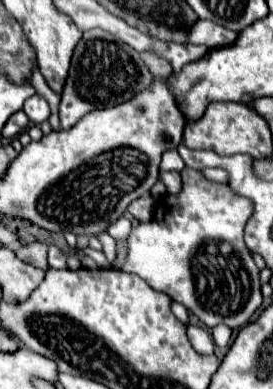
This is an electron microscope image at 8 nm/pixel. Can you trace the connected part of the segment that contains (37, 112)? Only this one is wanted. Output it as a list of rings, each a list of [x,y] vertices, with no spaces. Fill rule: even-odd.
[[[33,95],[31,99],[27,99],[27,103],[23,105],[23,111],[29,117],[29,121],[35,125],[49,119],[49,105],[41,95]]]

